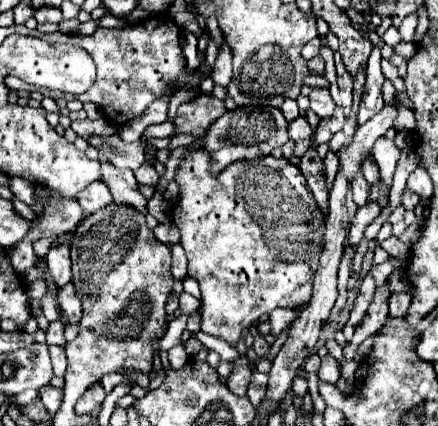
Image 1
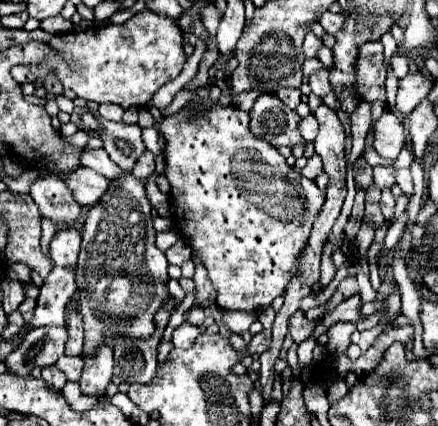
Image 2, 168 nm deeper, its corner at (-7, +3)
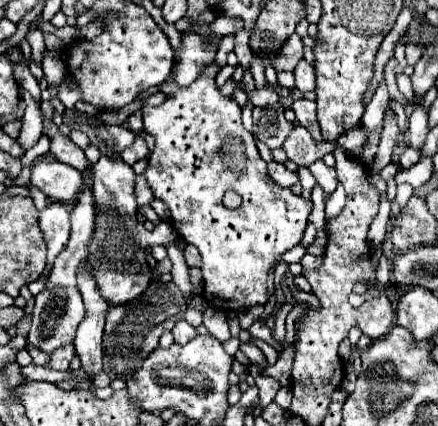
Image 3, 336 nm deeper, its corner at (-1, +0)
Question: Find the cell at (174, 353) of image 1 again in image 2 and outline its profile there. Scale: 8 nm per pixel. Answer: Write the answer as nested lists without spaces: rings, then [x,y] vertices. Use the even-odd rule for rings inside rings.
[[[189,321],[181,323],[181,325],[173,331],[173,347],[175,347],[175,349],[189,349],[203,331],[205,331],[203,325],[191,325]]]

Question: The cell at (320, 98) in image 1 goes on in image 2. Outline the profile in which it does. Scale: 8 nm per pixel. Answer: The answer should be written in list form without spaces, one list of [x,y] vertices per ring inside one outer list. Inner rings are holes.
[[[321,69],[317,73],[313,73],[309,77],[309,85],[311,85],[311,91],[321,99],[325,97],[327,93],[331,93],[331,83],[329,83],[329,71],[327,69]]]

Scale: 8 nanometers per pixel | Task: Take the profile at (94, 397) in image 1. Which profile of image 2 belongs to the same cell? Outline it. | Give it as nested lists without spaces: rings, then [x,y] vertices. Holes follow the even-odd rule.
[[[101,345],[91,361],[85,363],[83,375],[81,375],[81,391],[83,395],[91,397],[103,397],[107,385],[111,383],[113,375],[113,351],[107,345]]]

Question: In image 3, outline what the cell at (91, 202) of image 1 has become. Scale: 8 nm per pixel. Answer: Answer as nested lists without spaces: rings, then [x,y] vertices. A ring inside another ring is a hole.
[[[37,158],[31,164],[31,184],[35,184],[37,188],[41,188],[41,192],[45,196],[49,196],[51,200],[57,200],[57,202],[73,202],[77,198],[77,194],[81,192],[83,176],[81,176],[81,172],[77,172],[75,168],[69,168],[67,164],[61,164],[59,160],[49,162],[49,160]]]

